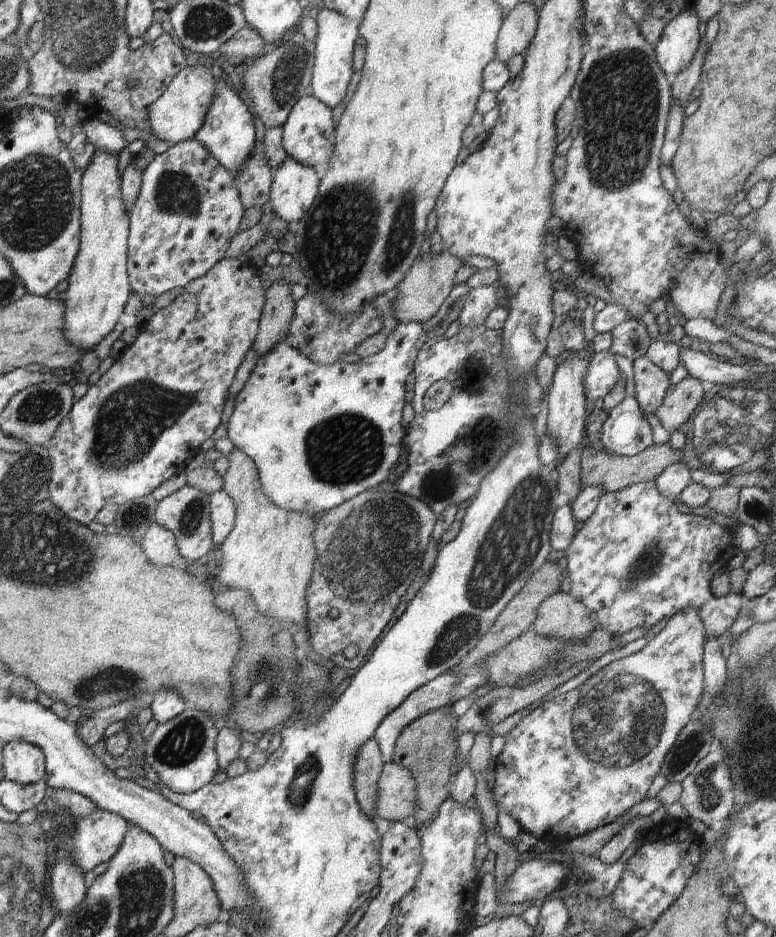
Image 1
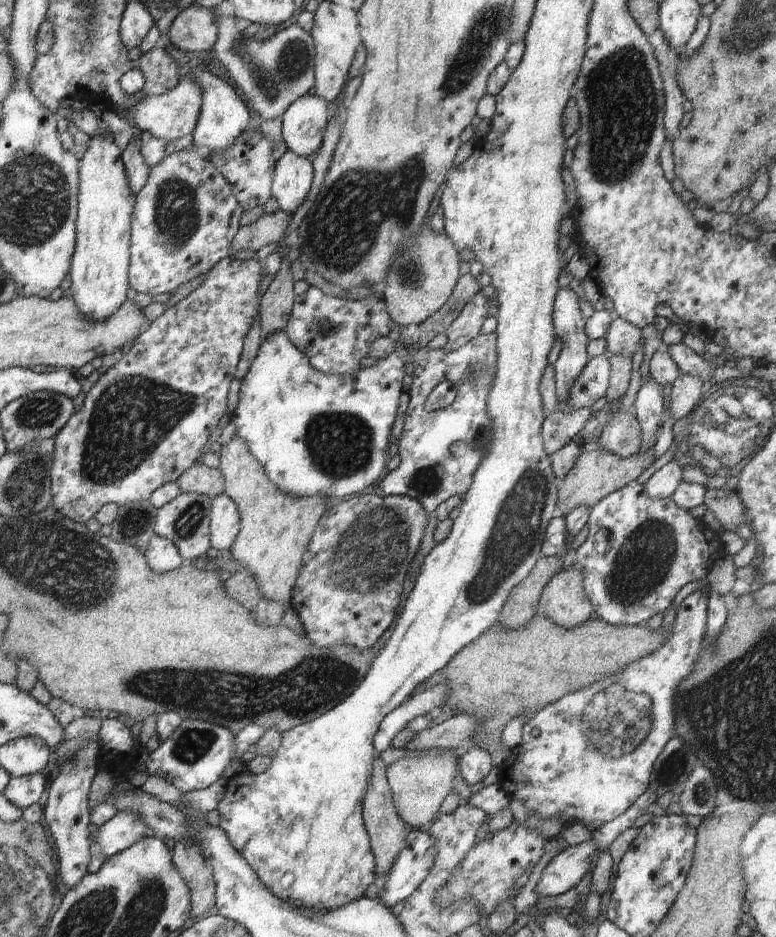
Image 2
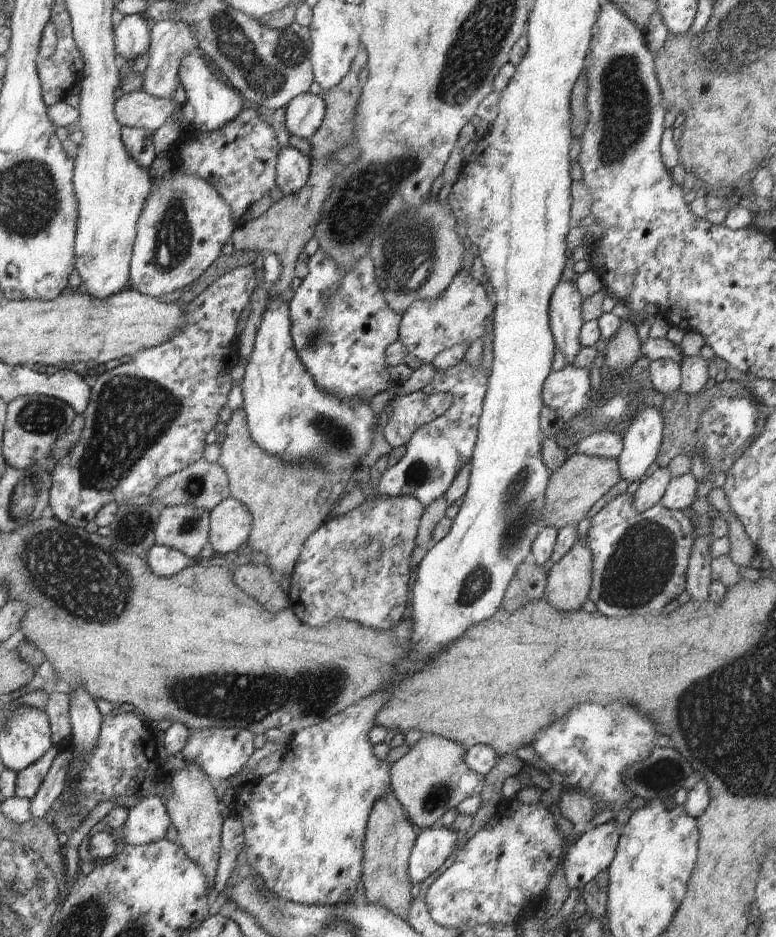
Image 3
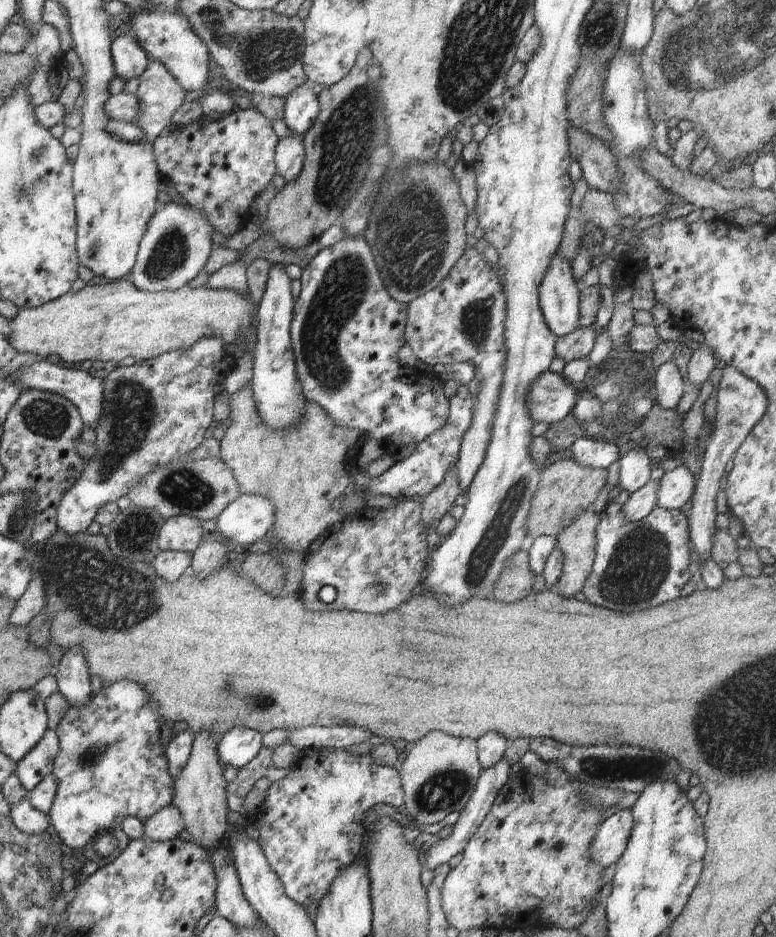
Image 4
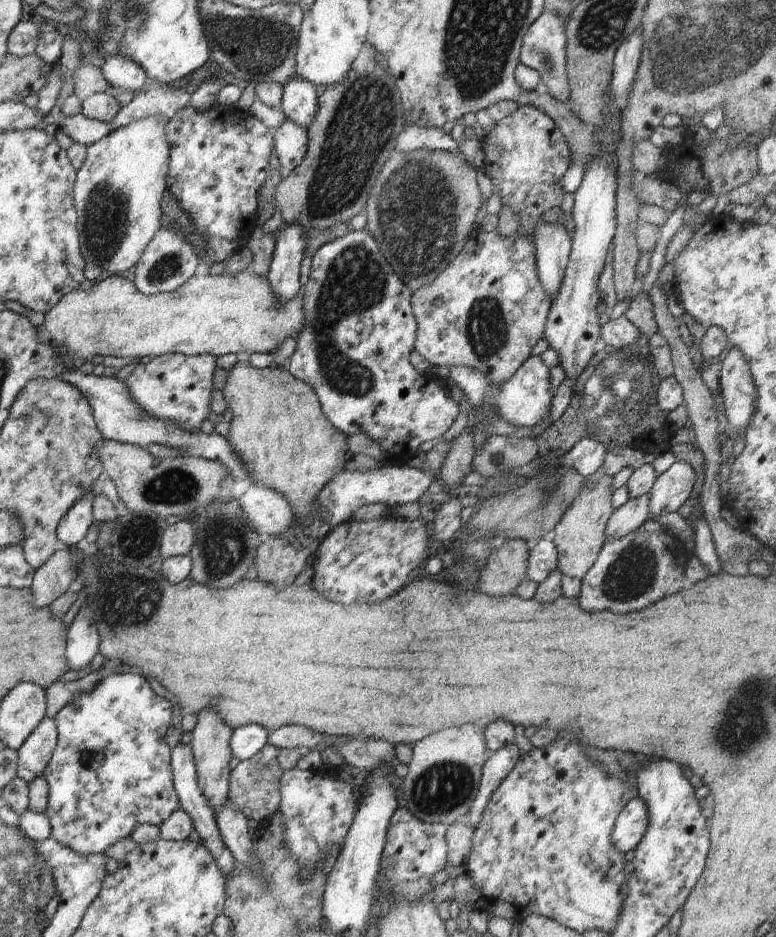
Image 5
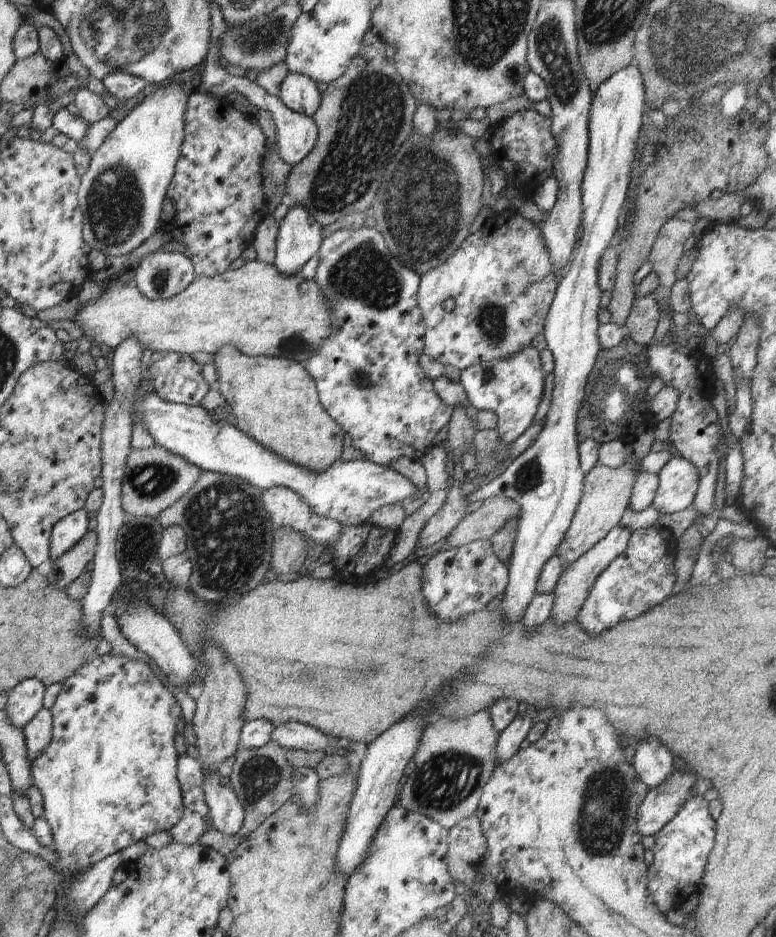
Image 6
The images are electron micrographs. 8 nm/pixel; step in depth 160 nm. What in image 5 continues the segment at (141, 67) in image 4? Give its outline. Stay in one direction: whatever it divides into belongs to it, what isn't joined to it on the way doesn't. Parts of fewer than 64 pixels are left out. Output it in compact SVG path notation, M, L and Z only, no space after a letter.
M120 54L108 56L104 65L100 67L100 72L104 74L111 88L126 92L136 93L148 80L144 70L136 62Z

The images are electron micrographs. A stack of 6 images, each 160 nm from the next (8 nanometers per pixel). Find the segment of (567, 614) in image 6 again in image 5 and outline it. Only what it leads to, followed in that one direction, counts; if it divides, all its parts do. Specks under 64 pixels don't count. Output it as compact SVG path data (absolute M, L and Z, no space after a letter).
M650 494L629 499L610 516L605 530L605 538L623 538L638 530L649 520Z

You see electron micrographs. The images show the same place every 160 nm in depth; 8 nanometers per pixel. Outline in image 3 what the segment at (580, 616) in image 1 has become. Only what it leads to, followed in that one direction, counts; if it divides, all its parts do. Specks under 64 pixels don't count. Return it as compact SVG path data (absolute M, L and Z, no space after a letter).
M578 539L574 546L547 573L544 598L559 611L580 611L581 606L589 599L593 558L587 540Z

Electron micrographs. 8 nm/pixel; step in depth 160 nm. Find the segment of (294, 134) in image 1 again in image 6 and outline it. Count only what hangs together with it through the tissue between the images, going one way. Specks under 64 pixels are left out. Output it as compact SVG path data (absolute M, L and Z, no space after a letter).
M289 73L280 86L278 98L289 110L313 117L322 96L314 80L302 74Z

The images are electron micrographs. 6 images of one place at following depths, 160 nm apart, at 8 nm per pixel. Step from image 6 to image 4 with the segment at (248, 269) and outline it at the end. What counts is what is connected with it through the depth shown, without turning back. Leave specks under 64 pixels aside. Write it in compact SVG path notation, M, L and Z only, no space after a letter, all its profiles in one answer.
M129 278L87 285L79 292L69 291L57 300L37 308L20 309L10 320L10 346L22 354L32 356L59 356L64 362L78 364L86 360L114 362L116 366L127 362L142 362L174 350L187 350L202 336L218 336L224 345L246 339L252 321L257 322L257 309L250 295L234 290L210 290L206 286L190 288L186 285L176 291L148 293L137 290Z

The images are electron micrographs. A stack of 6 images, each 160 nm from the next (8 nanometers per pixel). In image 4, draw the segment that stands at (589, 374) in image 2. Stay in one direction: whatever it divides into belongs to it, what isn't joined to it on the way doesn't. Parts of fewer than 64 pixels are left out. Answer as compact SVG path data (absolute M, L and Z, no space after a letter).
M542 373L534 384L530 384L530 392L526 394L532 422L552 425L564 420L573 412L582 388L581 385L570 384L570 380L564 380L561 374Z

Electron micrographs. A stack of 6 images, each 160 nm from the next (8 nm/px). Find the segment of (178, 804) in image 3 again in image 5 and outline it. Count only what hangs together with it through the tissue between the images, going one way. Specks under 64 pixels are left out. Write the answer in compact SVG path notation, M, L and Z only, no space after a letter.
M204 708L198 714L198 724L192 732L192 741L189 743L194 756L194 766L196 766L196 778L198 778L198 788L202 790L202 796L206 798L206 804L215 813L220 810L229 799L229 762L232 760L230 750L230 740L233 731L228 724L220 718L214 708Z

